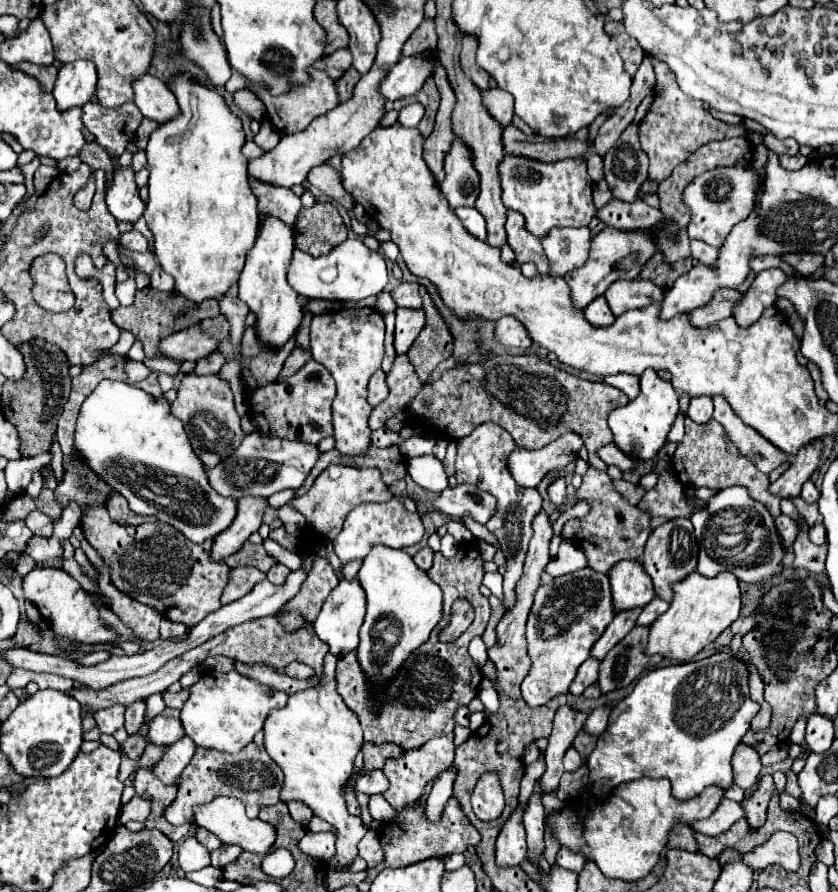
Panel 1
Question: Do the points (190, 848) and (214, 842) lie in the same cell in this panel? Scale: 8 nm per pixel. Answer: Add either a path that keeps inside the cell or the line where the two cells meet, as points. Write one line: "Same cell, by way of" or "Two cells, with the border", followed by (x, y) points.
Two cells, with the border (193, 833), (197, 838), (198, 842), (206, 846), (210, 853)

